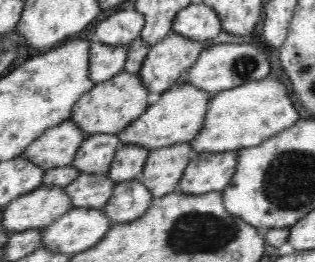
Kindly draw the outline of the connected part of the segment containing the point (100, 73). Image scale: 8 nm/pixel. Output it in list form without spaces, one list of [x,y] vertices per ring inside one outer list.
[[[92,38],[89,55],[89,79],[98,84],[114,78],[124,70],[127,50],[122,44],[107,45]]]

